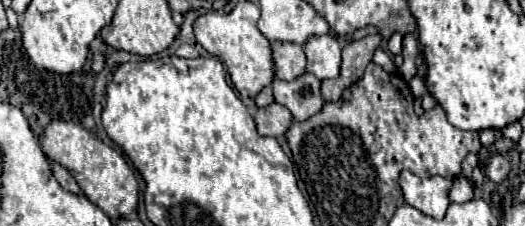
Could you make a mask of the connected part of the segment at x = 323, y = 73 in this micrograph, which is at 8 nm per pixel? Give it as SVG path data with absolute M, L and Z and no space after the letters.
M325 34L309 38L303 46L307 54L307 72L315 74L319 80L331 80L339 76L341 70L341 46L335 36Z

